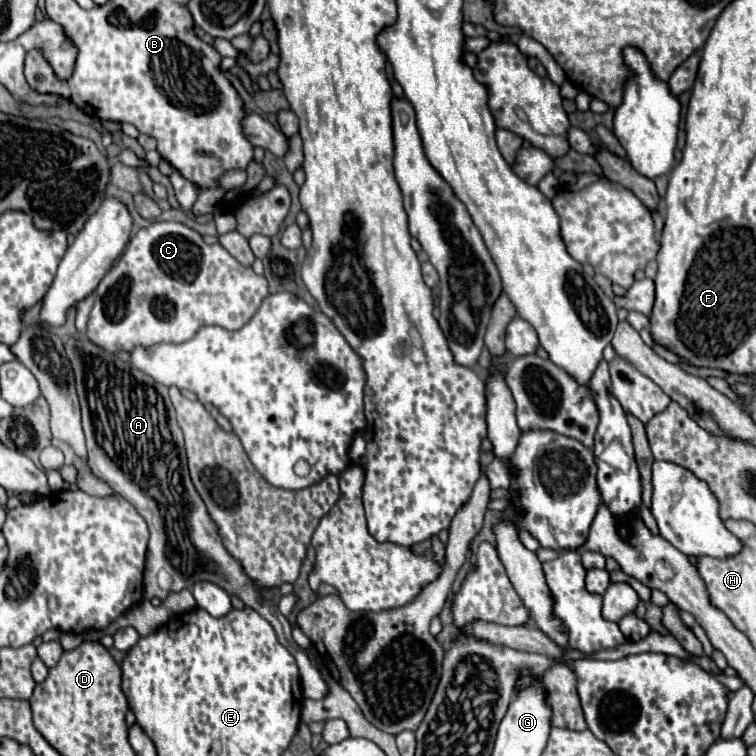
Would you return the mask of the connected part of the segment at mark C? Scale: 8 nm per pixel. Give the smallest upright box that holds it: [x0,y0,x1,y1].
[84,222,268,354]

